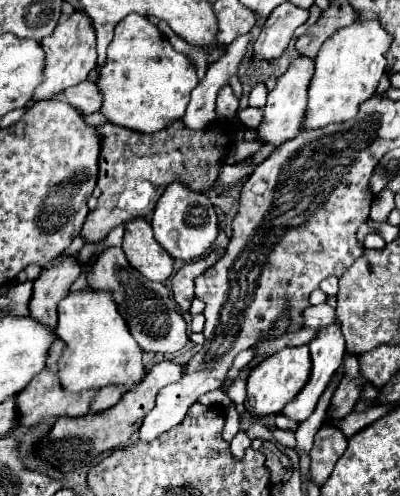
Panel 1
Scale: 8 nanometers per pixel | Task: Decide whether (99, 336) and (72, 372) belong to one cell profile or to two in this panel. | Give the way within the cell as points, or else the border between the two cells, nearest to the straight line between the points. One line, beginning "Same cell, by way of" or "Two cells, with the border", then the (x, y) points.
Same cell, by way of (87, 351)

